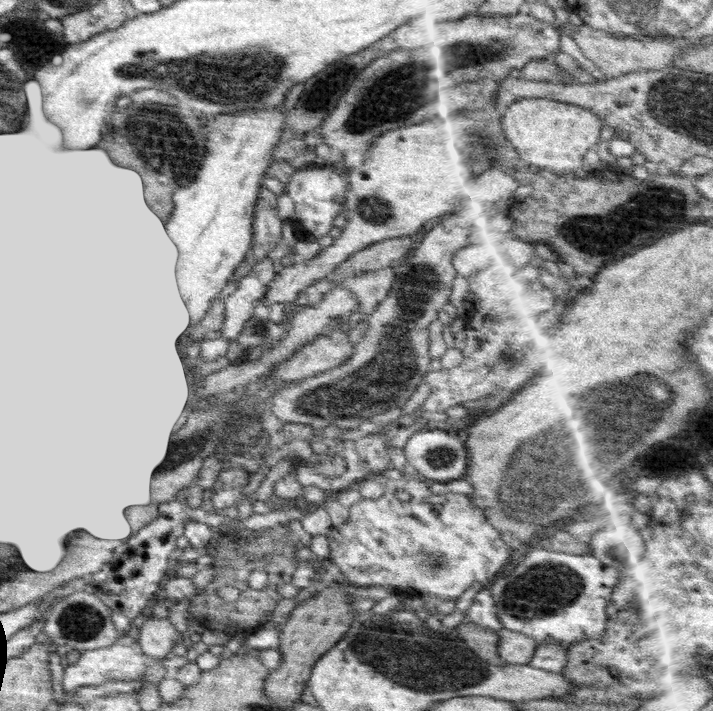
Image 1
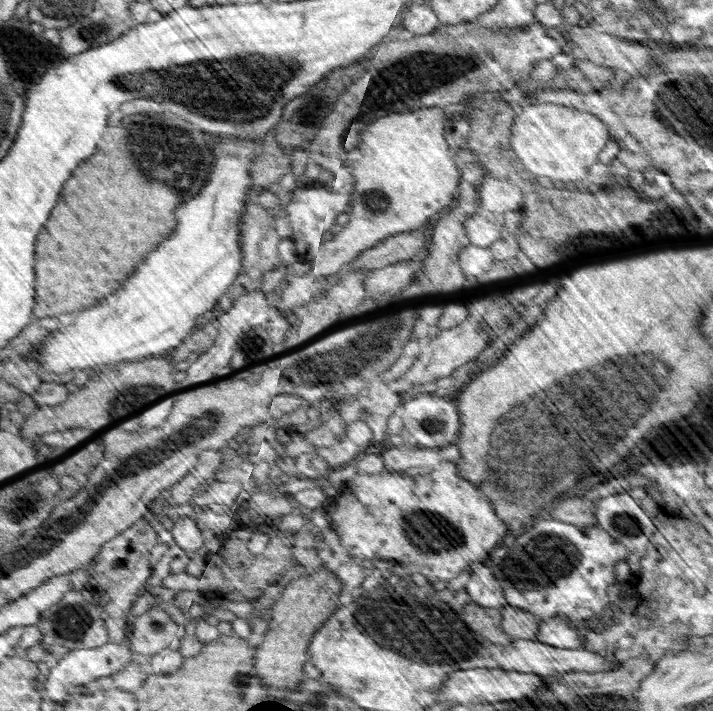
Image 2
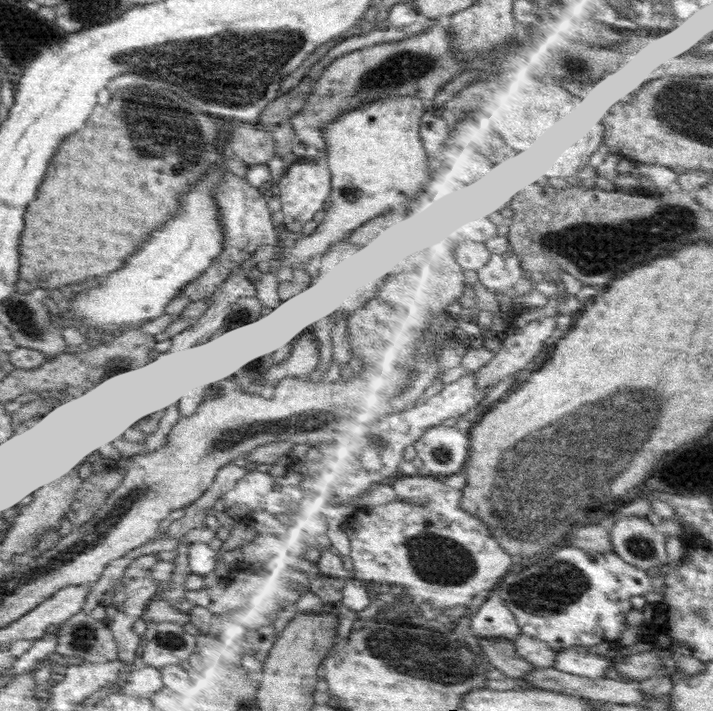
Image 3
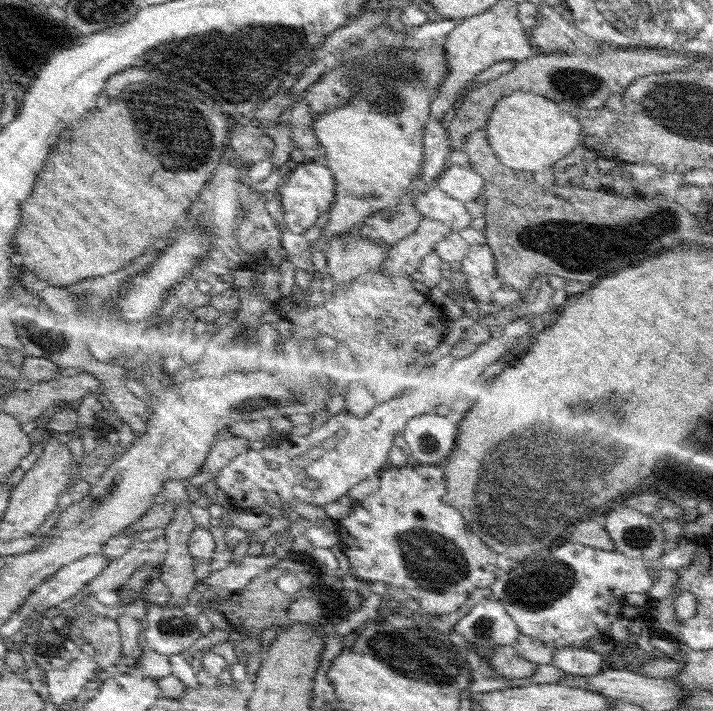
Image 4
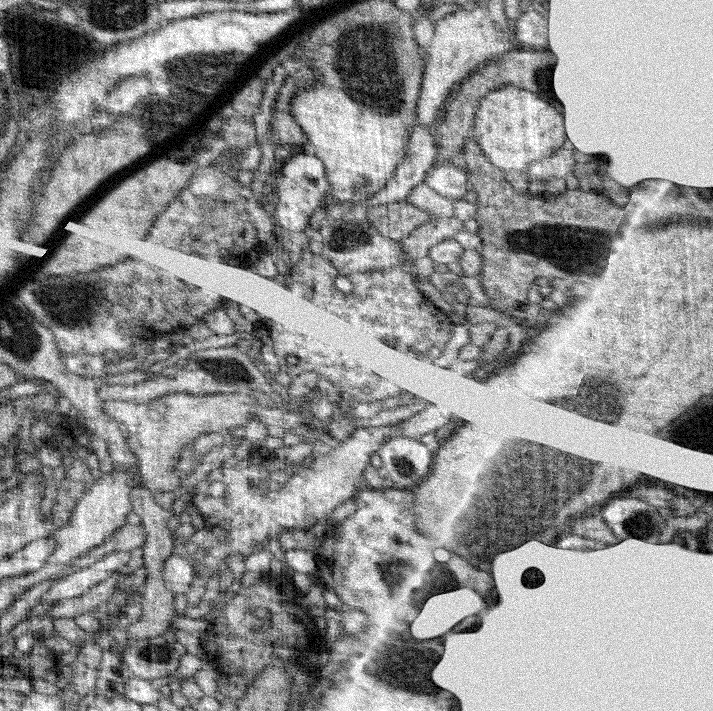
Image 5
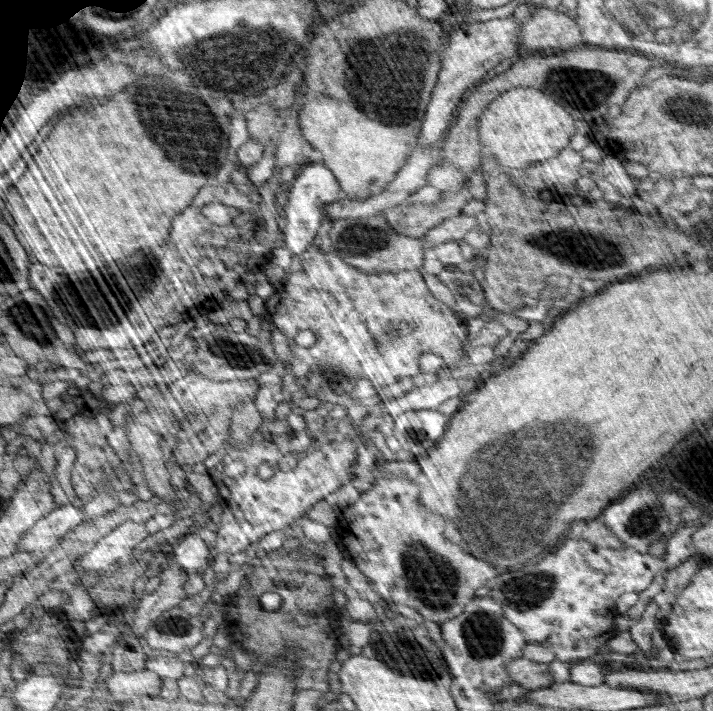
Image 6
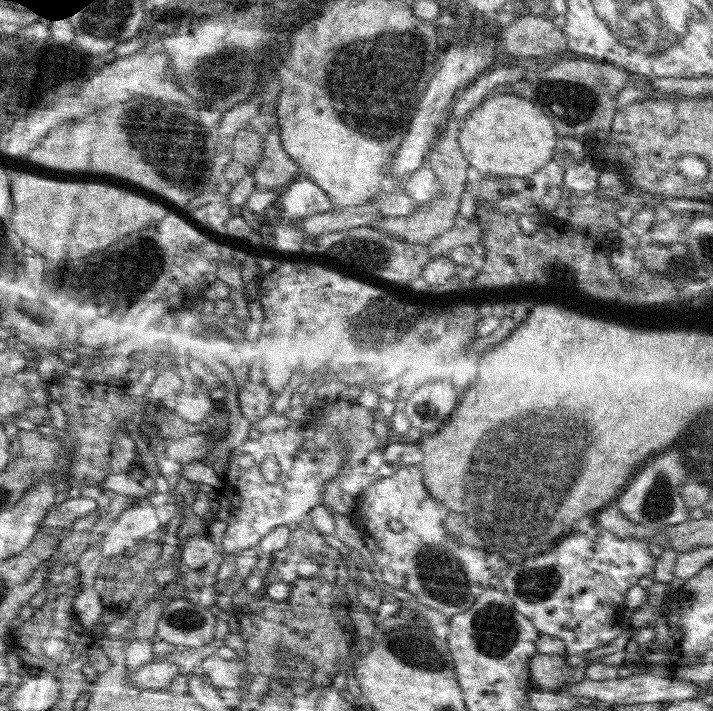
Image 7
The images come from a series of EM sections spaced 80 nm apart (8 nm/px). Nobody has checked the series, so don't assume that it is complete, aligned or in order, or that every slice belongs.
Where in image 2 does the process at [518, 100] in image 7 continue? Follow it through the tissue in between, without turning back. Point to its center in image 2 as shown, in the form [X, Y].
[560, 142]

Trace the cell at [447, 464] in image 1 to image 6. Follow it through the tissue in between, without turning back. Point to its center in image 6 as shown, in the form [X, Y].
[419, 431]

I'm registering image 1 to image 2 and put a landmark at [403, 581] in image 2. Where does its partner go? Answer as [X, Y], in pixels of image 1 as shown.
[404, 611]

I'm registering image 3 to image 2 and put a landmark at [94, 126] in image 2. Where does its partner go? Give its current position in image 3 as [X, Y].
[86, 103]

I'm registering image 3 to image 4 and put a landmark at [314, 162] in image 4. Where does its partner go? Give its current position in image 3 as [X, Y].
[309, 162]

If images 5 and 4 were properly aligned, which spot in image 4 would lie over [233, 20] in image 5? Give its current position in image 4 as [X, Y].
[217, 1]

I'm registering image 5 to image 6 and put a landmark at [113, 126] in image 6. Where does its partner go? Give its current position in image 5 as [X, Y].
[121, 147]

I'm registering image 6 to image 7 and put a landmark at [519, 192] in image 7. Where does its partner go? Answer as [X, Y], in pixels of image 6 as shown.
[531, 174]

